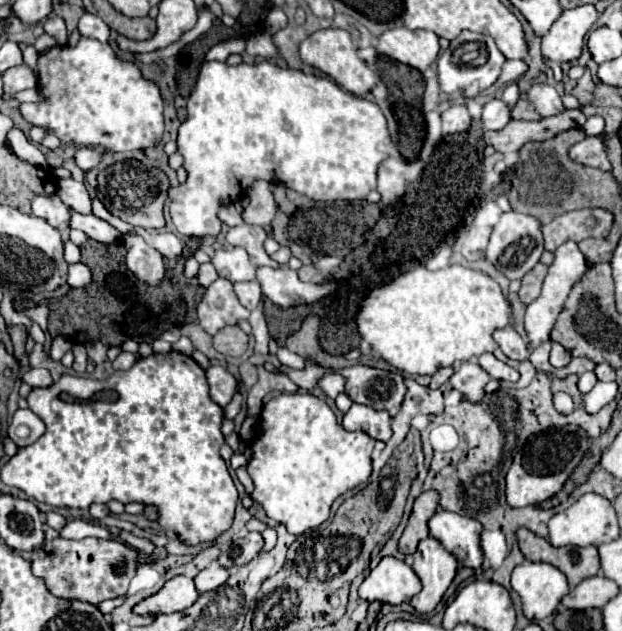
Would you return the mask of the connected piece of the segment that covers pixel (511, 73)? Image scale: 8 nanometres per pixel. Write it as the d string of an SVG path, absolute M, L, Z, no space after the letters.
M507 60L503 66L503 72L501 72L501 78L483 94L493 94L497 88L503 88L503 84L509 84L509 82L515 82L517 78L521 78L525 72L527 72L527 64L523 60Z

